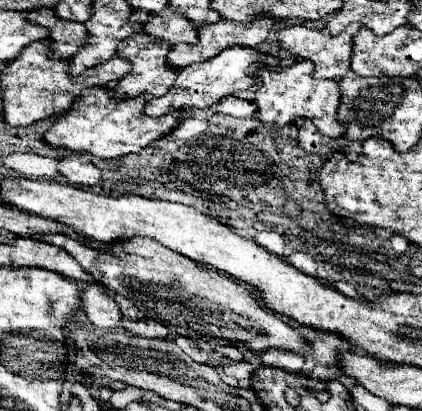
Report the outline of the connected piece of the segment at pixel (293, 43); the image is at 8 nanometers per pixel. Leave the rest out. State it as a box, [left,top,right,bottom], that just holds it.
[277,23,359,81]

